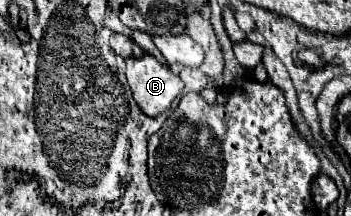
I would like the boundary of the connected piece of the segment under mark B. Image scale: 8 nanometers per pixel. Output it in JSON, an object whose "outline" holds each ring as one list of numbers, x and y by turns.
{"outline":[[145,54,139,60,131,56,125,62,125,76,137,106,143,110,143,114,151,118,163,114,183,90,181,78,149,54]]}

